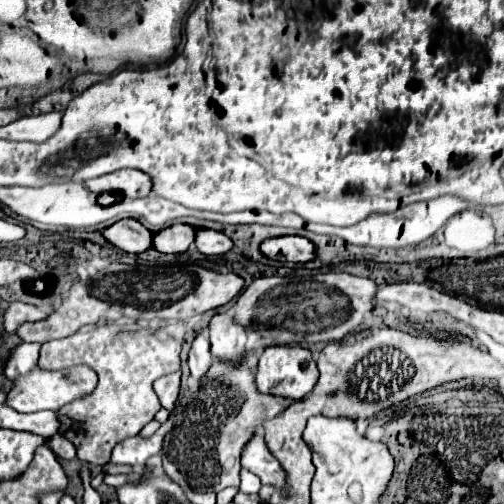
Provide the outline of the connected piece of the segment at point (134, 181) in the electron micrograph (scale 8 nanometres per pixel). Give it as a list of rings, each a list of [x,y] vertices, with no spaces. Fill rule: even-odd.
[[[123,168],[123,170],[115,170],[111,174],[103,174],[99,178],[93,178],[89,182],[85,182],[85,186],[89,190],[93,190],[95,194],[101,192],[121,192],[123,196],[129,198],[143,198],[151,194],[151,176],[135,170],[135,168]]]

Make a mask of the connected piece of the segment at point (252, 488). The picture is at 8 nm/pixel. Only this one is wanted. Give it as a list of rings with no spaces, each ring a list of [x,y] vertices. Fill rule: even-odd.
[[[242,468],[240,472],[240,491],[246,494],[257,494],[261,488],[261,481],[253,473],[247,469]]]

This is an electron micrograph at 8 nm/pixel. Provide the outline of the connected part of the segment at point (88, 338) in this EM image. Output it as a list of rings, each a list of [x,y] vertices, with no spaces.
[[[111,322],[105,326],[95,326],[91,330],[83,328],[83,330],[75,332],[73,336],[49,340],[41,346],[39,368],[61,370],[61,368],[69,368],[75,364],[87,364],[89,368],[93,368],[99,374],[99,398],[75,400],[57,412],[57,420],[61,424],[59,432],[61,434],[75,432],[75,436],[67,436],[67,438],[71,438],[71,442],[75,444],[77,458],[81,462],[105,466],[111,460],[111,452],[113,452],[117,442],[139,434],[141,428],[153,420],[153,416],[161,408],[157,394],[153,392],[153,382],[157,378],[161,378],[163,374],[171,374],[171,372],[181,370],[179,354],[181,354],[181,342],[179,340],[175,340],[175,338],[161,340],[153,330],[145,330],[145,328],[137,326],[137,322]]]

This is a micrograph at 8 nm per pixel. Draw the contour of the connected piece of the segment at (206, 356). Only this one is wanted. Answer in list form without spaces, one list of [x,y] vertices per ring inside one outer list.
[[[201,330],[189,350],[190,375],[198,381],[205,377],[211,365],[210,343],[207,330]]]

